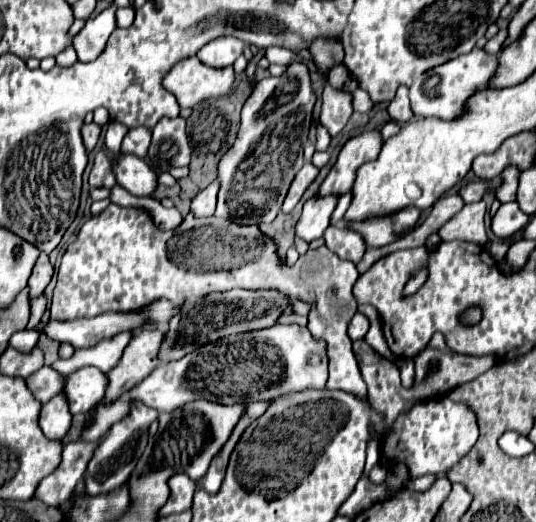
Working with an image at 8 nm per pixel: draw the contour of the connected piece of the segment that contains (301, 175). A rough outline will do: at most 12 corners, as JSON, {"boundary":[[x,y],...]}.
{"boundary":[[304,163],[290,185],[282,211],[290,213],[316,179],[318,167]]}

